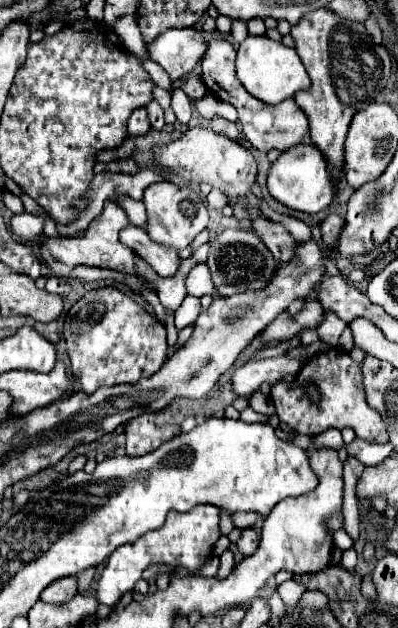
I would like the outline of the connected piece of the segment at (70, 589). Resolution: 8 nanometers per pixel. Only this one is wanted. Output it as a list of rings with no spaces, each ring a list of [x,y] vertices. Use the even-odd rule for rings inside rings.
[[[67,576],[67,578],[51,582],[49,588],[45,588],[45,592],[41,592],[41,600],[59,604],[59,602],[71,600],[75,594],[77,594],[77,576]]]

